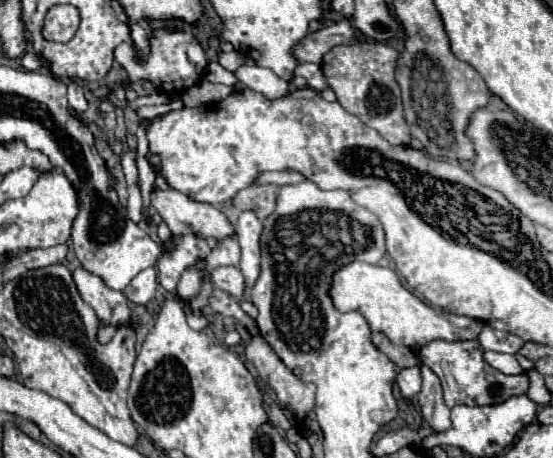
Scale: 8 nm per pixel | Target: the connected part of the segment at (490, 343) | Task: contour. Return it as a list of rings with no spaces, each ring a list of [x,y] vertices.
[[[485,326],[483,332],[479,334],[479,342],[483,344],[485,350],[493,350],[493,352],[505,352],[505,354],[517,354],[523,348],[523,340],[515,334],[509,332],[501,332],[495,330],[491,326]]]

